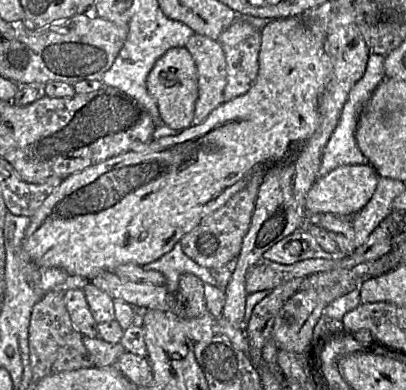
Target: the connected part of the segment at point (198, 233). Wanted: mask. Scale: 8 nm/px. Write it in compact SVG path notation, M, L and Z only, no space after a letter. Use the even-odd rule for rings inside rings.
M265 174L254 175L247 185L234 194L221 208L201 220L199 225L185 234L179 241L183 252L197 264L213 268L226 266L240 253L243 238L251 223L252 214L260 185Z

